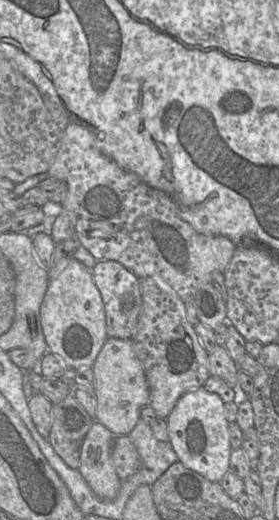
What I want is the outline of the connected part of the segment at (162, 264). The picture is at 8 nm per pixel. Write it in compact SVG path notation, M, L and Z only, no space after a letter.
M70 122L67 125L55 160L47 173L49 177L67 183L67 194L61 206L75 215L75 234L81 246L97 261L118 261L138 279L150 277L163 280L183 301L193 298L201 287L211 283L216 273L225 272L237 243L241 243L228 236L203 234L196 230L180 215L178 206L170 197L103 153L94 134L79 123Z

